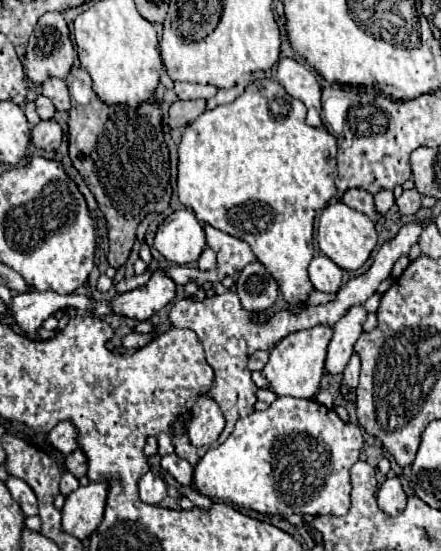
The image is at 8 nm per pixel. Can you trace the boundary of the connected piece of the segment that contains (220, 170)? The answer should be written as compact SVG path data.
M256 79L232 103L220 105L220 107L216 107L212 111L202 113L196 121L186 125L186 131L184 131L182 141L178 145L178 185L176 185L176 191L178 191L180 203L184 207L192 209L194 215L200 221L210 223L212 227L216 227L216 229L220 229L220 231L224 231L224 233L240 239L240 241L246 241L250 245L256 261L260 261L266 267L266 271L276 279L276 283L278 283L278 287L282 291L282 297L286 299L290 309L308 307L308 297L314 291L306 269L308 269L308 263L314 257L314 245L312 245L312 241L314 241L314 217L336 195L336 185L334 185L334 179L336 179L336 147L338 147L336 137L330 135L326 129L318 129L318 127L306 125L306 107L304 107L304 103L294 99L294 97L290 97L284 91L284 87L278 81L272 81L272 79Z

